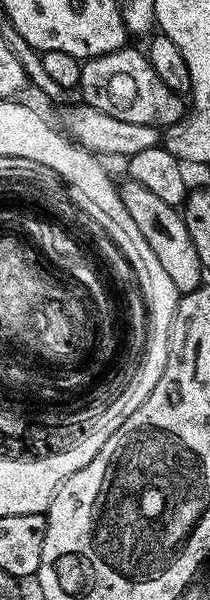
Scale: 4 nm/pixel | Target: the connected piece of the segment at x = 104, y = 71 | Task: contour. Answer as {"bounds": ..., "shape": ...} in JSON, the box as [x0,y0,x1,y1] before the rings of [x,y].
{"bounds":[77,45,185,129],"shape":[[[128,45],[120,51],[98,55],[86,60],[81,69],[81,79],[77,88],[78,94],[83,94],[82,102],[86,106],[97,109],[101,113],[109,113],[109,117],[117,117],[117,121],[133,121],[133,125],[153,125],[166,129],[174,125],[185,114],[184,96],[173,93],[157,73],[153,73],[153,65],[148,61],[142,50],[134,51],[134,46]]]}

